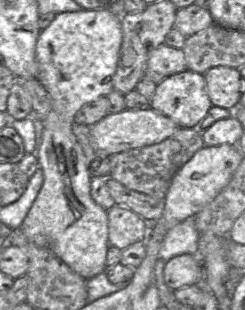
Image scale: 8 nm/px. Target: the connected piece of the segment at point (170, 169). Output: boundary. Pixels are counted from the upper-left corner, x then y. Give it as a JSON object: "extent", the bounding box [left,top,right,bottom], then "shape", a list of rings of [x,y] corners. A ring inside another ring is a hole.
{"extent":[110,127,204,200],"shape":[[[178,127],[170,137],[160,143],[110,156],[110,177],[130,190],[164,200],[175,174],[204,146],[202,133],[198,128]]]}

